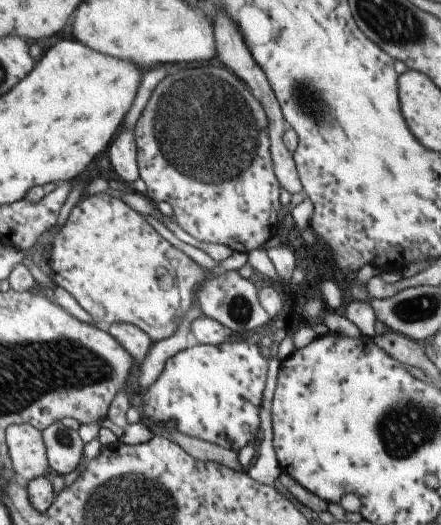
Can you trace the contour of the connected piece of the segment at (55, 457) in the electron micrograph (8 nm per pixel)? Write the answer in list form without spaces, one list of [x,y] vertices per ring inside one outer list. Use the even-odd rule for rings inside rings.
[[[58,421],[41,430],[41,437],[50,474],[63,476],[72,472],[83,451],[77,430],[72,430]]]

